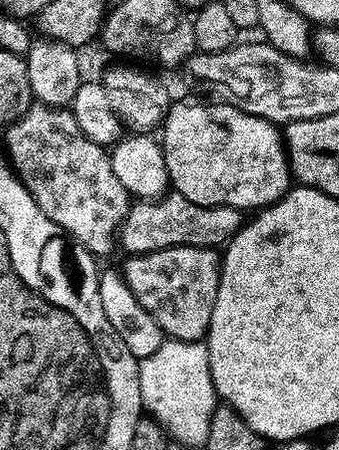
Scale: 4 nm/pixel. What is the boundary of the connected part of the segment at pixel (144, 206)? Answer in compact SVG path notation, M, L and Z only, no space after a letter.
M175 192L165 193L152 200L136 200L128 207L128 215L120 225L118 246L125 255L149 254L175 246L211 246L220 248L239 232L246 221L245 215L233 206L203 206L186 200Z

